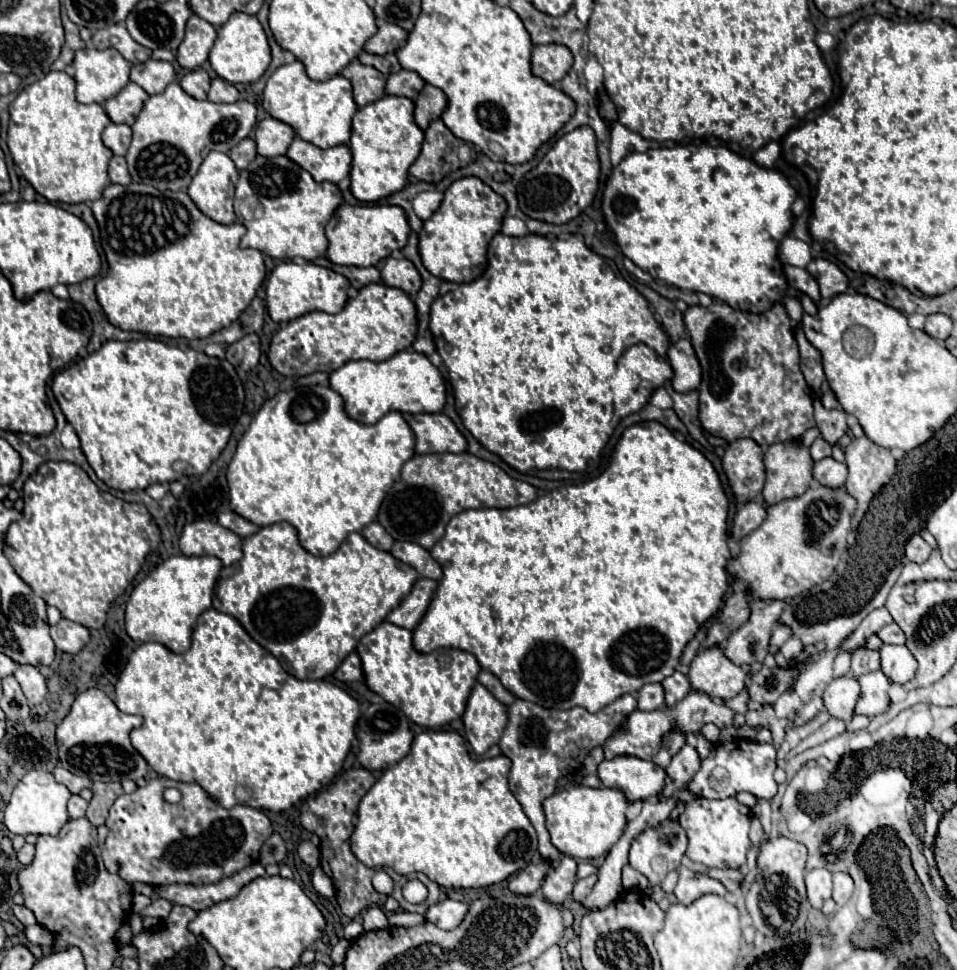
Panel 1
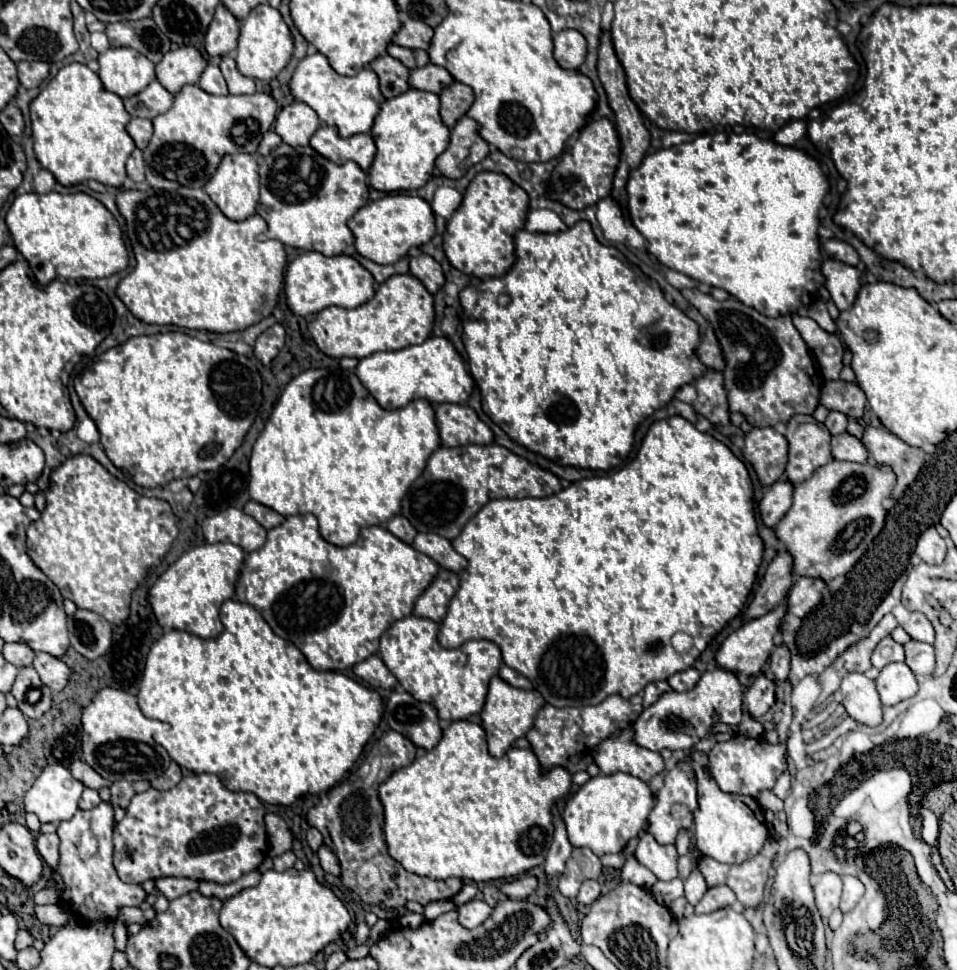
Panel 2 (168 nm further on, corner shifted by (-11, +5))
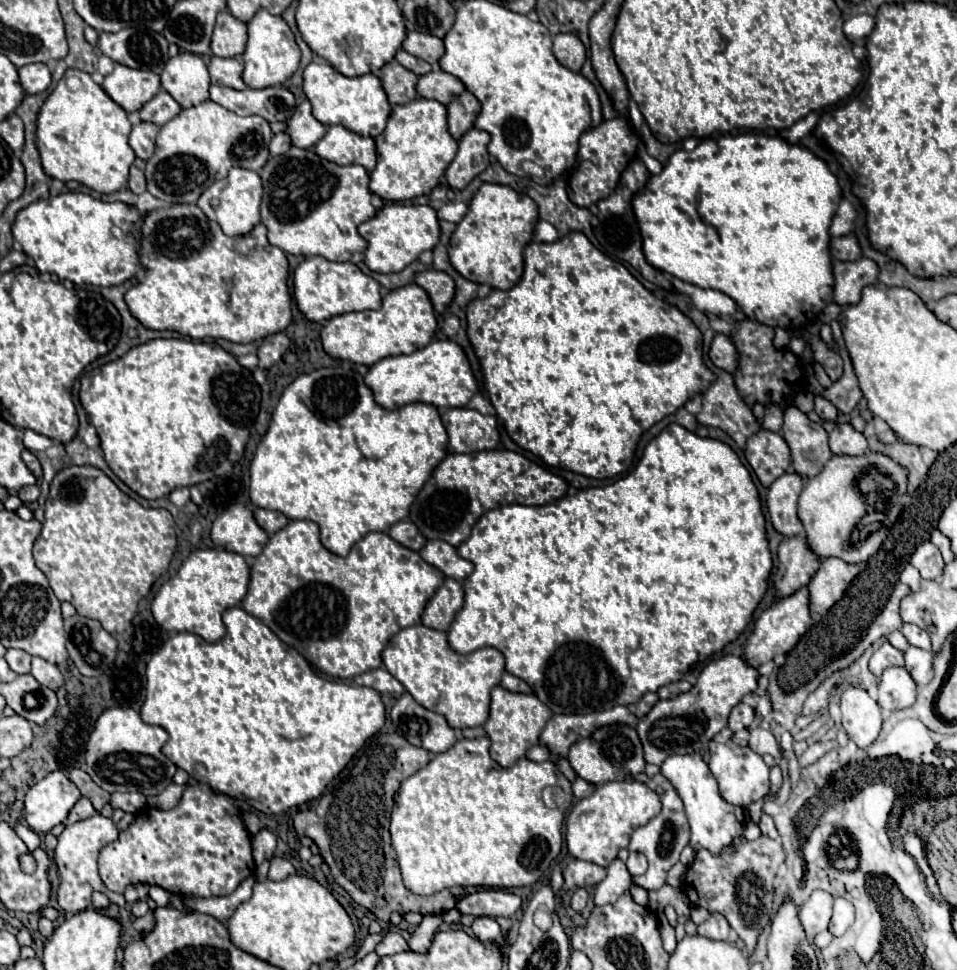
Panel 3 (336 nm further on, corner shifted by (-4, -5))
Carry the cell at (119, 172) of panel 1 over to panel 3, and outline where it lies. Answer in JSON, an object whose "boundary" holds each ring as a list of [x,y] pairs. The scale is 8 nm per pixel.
{"boundary":[[[135,158],[131,164],[131,176],[129,176],[129,188],[135,194],[145,192],[145,160]]]}

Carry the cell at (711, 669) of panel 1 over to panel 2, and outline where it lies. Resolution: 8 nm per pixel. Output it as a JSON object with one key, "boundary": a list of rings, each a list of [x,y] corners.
{"boundary":[[[780,604],[776,610],[768,612],[766,616],[750,620],[742,628],[732,632],[716,650],[716,666],[722,670],[730,670],[732,674],[738,674],[738,676],[758,674],[770,656],[770,648],[774,646],[772,636],[778,634],[778,624],[780,624],[780,618],[784,616],[784,612],[786,612],[786,608],[784,608],[784,604]]]}

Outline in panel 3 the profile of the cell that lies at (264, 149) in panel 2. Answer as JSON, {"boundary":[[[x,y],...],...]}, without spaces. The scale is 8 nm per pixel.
{"boundary":[[[279,132],[279,134],[273,136],[273,140],[271,140],[271,144],[269,144],[269,152],[271,152],[271,156],[281,156],[281,154],[287,152],[291,146],[293,146],[293,144],[291,144],[291,138],[287,136],[287,132]]]}

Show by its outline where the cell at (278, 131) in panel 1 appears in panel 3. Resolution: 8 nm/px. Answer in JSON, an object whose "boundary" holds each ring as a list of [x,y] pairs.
{"boundary":[[[309,100],[301,102],[295,108],[295,114],[291,116],[291,120],[287,122],[287,134],[291,136],[293,146],[299,146],[299,148],[313,148],[323,138],[325,132],[327,128],[311,114]]]}

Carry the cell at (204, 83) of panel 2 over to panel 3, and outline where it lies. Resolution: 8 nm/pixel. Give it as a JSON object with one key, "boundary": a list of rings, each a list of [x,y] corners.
{"boundary":[[[211,86],[209,94],[211,94],[213,102],[221,104],[223,108],[227,108],[239,116],[257,114],[257,116],[263,116],[267,122],[287,122],[291,118],[291,112],[295,110],[295,96],[285,86],[269,86],[263,90],[245,88],[243,92],[235,92],[233,88],[223,88],[223,86]]]}

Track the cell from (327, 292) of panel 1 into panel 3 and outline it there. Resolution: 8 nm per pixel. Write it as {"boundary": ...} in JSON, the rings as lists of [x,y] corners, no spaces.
{"boundary":[[[323,256],[305,258],[293,274],[293,296],[297,300],[299,310],[313,322],[323,322],[333,316],[345,312],[359,310],[375,310],[381,304],[381,288],[379,282],[367,274],[363,274],[351,262],[331,262]]]}

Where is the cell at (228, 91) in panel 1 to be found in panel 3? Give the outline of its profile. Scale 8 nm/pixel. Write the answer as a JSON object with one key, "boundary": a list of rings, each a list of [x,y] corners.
{"boundary":[[[213,56],[209,62],[209,74],[211,74],[211,84],[219,86],[229,86],[235,90],[245,90],[247,86],[243,84],[243,62],[237,58],[219,58]]]}

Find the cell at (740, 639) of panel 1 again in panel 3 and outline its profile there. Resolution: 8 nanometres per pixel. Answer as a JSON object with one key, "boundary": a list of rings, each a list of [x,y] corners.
{"boundary":[[[835,556],[823,560],[821,568],[817,570],[817,574],[809,584],[811,610],[813,612],[829,610],[837,600],[841,600],[843,592],[849,588],[849,584],[855,580],[859,572],[861,568],[857,564],[847,564]]]}

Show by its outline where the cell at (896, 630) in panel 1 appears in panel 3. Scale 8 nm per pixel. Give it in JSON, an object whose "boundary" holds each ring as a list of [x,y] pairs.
{"boundary":[[[905,624],[905,626],[901,628],[901,632],[903,632],[905,638],[909,640],[909,644],[919,646],[919,648],[923,648],[923,650],[931,650],[931,638],[929,638],[929,634],[927,634],[925,630],[921,630],[919,626],[915,626],[915,624]]]}

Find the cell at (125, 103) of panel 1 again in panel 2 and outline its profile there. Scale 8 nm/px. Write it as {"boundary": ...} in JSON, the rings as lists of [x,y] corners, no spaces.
{"boundary":[[[152,80],[140,94],[124,98],[124,106],[130,116],[152,120],[154,116],[166,112],[172,106],[172,100],[174,96],[158,80]]]}

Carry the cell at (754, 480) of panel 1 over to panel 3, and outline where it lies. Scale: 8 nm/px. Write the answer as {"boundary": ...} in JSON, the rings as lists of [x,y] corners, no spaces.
{"boundary":[[[763,428],[747,440],[745,458],[763,486],[771,486],[791,466],[789,446],[783,436]]]}

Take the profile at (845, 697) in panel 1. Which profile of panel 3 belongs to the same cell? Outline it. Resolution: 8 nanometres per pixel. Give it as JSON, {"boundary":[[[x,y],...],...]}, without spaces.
{"boundary":[[[847,688],[841,694],[841,712],[849,738],[859,748],[871,746],[881,730],[879,704],[863,688]]]}

